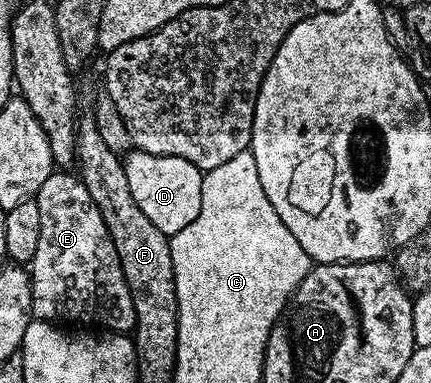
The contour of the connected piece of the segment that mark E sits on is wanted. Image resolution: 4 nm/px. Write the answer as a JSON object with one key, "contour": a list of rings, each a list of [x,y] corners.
{"contour":[[[55,170],[48,177],[48,181],[44,181],[44,185],[40,185],[36,202],[40,209],[40,242],[36,244],[36,257],[28,264],[30,273],[30,310],[33,318],[38,321],[62,321],[58,319],[67,319],[70,325],[94,325],[90,323],[99,323],[99,328],[105,329],[110,333],[130,333],[134,330],[134,306],[132,305],[132,297],[128,285],[124,281],[124,273],[120,269],[120,257],[116,257],[116,245],[112,245],[112,237],[108,233],[108,225],[104,225],[104,217],[100,217],[100,209],[96,209],[96,205],[92,201],[92,197],[88,193],[88,189],[83,185],[81,178],[77,174],[71,175],[65,170]]]}

